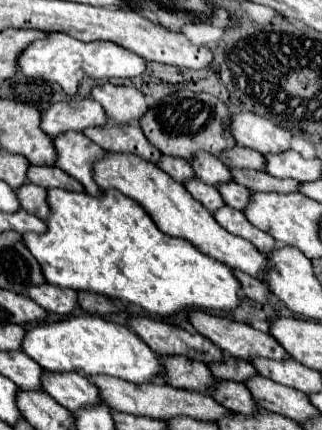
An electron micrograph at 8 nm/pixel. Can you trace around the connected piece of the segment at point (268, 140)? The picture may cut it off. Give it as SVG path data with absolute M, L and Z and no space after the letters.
M234 111L230 119L230 133L234 135L236 143L242 147L250 147L262 155L266 153L280 153L290 149L292 133L284 127L262 119L260 115L252 115L246 111Z

